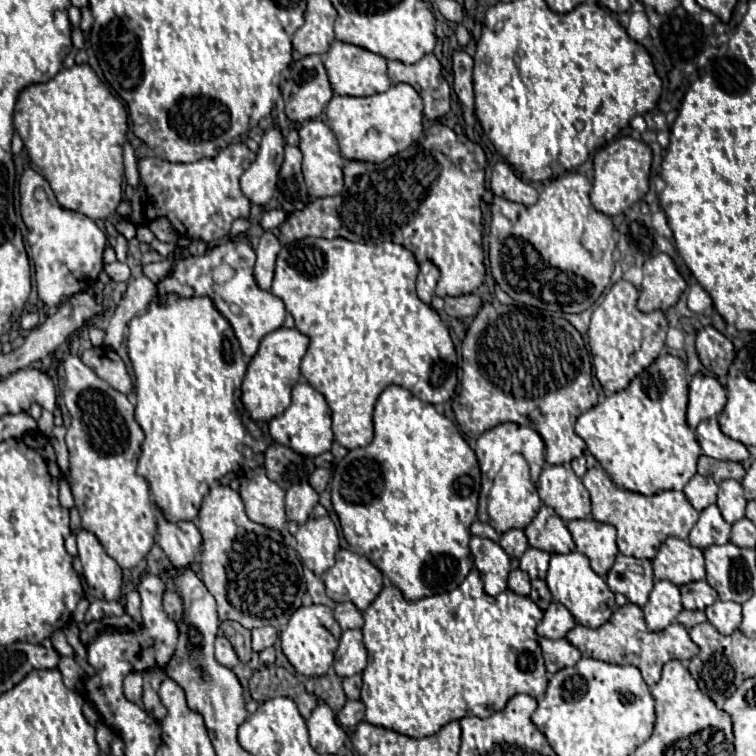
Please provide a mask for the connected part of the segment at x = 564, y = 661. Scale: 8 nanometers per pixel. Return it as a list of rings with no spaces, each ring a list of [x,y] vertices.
[[[539,638],[539,644],[543,648],[545,666],[547,666],[549,674],[555,674],[563,668],[575,666],[581,660],[581,652],[573,644],[569,644],[565,638],[561,638],[561,640]]]

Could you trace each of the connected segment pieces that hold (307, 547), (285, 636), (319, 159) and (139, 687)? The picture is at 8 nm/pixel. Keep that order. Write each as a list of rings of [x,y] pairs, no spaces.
[[[329,516],[307,520],[299,526],[295,538],[299,542],[299,556],[303,564],[317,576],[327,572],[335,564],[335,554],[339,550],[339,534]]]
[[[317,604],[301,606],[299,610],[293,612],[287,628],[281,632],[281,648],[283,648],[283,654],[287,656],[287,660],[293,664],[293,668],[299,674],[303,674],[307,678],[323,676],[323,674],[327,674],[327,670],[333,664],[333,654],[339,644],[339,636],[341,636],[341,628],[339,628],[331,608],[317,606]]]
[[[309,120],[299,128],[299,150],[303,152],[303,176],[307,190],[313,198],[323,198],[323,196],[335,196],[343,190],[343,168],[347,163],[345,158],[339,154],[337,140],[329,126],[325,126],[321,120]]]
[[[133,672],[133,676],[127,676],[125,684],[123,684],[123,692],[125,692],[127,700],[141,702],[141,692],[143,692],[143,678],[141,678],[141,674]]]

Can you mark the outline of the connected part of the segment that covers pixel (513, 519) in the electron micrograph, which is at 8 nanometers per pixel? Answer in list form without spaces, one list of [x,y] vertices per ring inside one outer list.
[[[515,422],[499,424],[477,438],[475,454],[481,468],[477,518],[491,524],[499,534],[511,528],[525,528],[541,508],[537,480],[545,464],[545,442],[539,432]]]

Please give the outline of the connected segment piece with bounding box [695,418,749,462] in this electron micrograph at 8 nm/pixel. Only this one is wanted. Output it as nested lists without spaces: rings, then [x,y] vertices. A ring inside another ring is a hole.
[[[717,418],[703,420],[695,428],[695,434],[705,456],[711,456],[715,460],[735,460],[735,462],[743,462],[749,458],[749,452],[741,442],[721,432]]]

